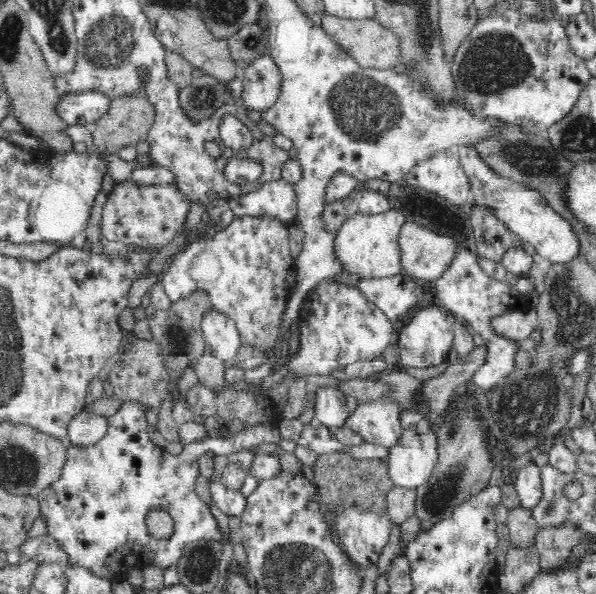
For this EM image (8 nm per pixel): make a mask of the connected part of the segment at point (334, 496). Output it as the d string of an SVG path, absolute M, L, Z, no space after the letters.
M302 445L300 453L296 455L303 463L303 467L319 489L319 508L329 529L329 536L333 542L341 549L343 555L348 555L346 546L340 542L336 519L352 507L358 507L360 511L376 511L376 507L384 507L384 491L380 491L380 483L384 483L384 463L380 461L370 461L369 459L356 459L347 454L331 453L318 454L318 459L310 469L306 466L306 445Z

